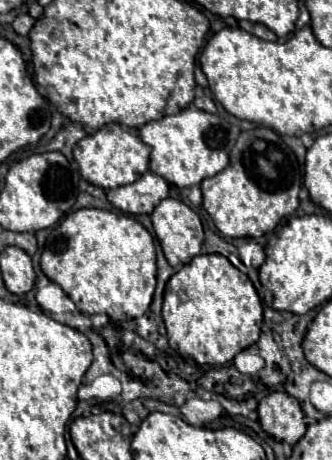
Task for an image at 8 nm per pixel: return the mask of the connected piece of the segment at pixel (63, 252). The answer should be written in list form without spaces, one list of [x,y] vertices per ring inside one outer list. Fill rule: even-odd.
[[[93,207],[69,213],[51,231],[39,265],[53,283],[61,285],[81,313],[105,313],[117,323],[145,315],[157,283],[151,233],[131,215]]]

